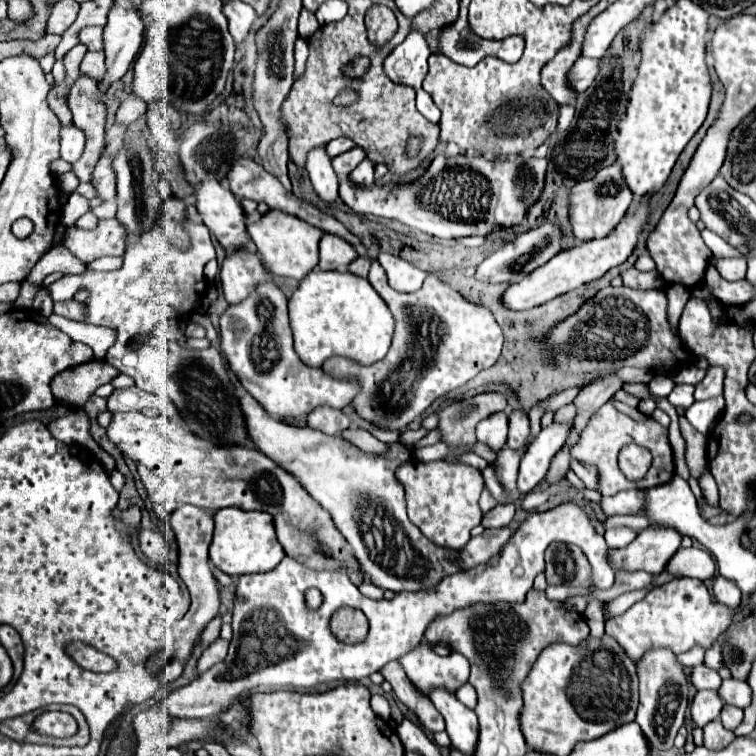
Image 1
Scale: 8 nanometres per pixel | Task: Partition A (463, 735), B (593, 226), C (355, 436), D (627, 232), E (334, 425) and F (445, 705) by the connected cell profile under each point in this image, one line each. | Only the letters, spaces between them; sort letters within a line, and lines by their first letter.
A F
B
C
D
E

